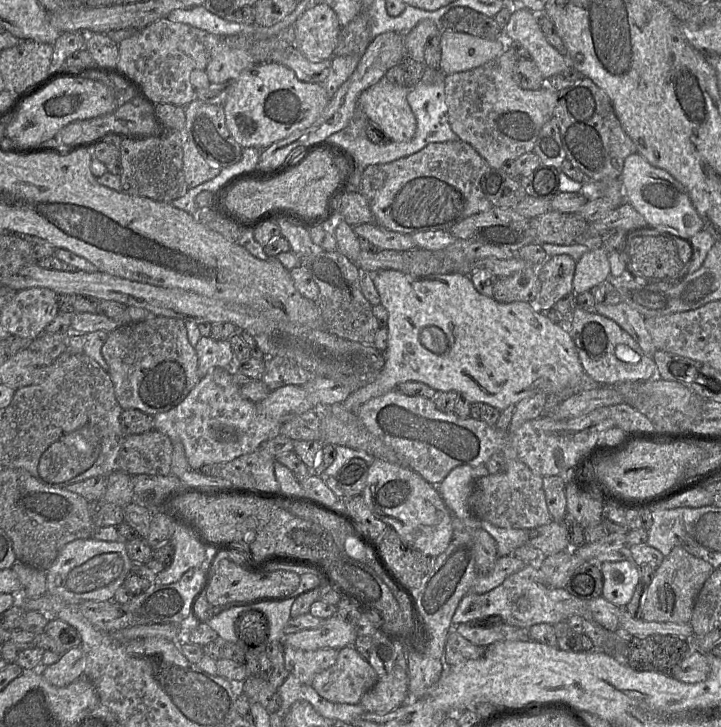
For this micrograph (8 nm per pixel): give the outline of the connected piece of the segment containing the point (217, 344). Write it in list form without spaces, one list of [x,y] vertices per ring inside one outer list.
[[[201,336],[195,346],[198,357],[199,380],[211,369],[230,368],[235,363],[234,353],[229,340],[215,340]]]

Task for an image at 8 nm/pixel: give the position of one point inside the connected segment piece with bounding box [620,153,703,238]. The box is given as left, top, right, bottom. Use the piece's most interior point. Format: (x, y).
(655, 194)

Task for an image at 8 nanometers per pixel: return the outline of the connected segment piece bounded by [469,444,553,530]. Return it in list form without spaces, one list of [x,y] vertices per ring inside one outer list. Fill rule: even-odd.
[[[512,445],[505,446],[502,453],[506,461],[505,470],[478,478],[474,482],[469,500],[474,516],[494,526],[511,529],[532,530],[552,522],[546,503],[543,477],[519,460]]]

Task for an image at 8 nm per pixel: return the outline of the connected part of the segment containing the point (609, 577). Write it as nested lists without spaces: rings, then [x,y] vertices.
[[[629,561],[603,562],[599,565],[604,580],[602,597],[625,608],[640,582],[639,567]]]

